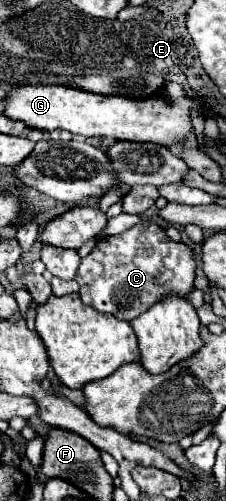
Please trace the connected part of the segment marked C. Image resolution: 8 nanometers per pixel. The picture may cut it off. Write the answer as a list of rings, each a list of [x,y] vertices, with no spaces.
[[[145,221],[119,235],[97,241],[93,251],[81,259],[75,281],[81,287],[79,295],[85,305],[91,305],[103,313],[111,313],[123,321],[131,321],[133,317],[139,317],[145,309],[149,309],[149,305],[153,305],[153,301],[157,301],[161,293],[189,293],[195,281],[195,267],[195,253],[189,245],[185,245],[183,241],[171,241],[167,235],[163,235],[163,229],[159,225]]]

